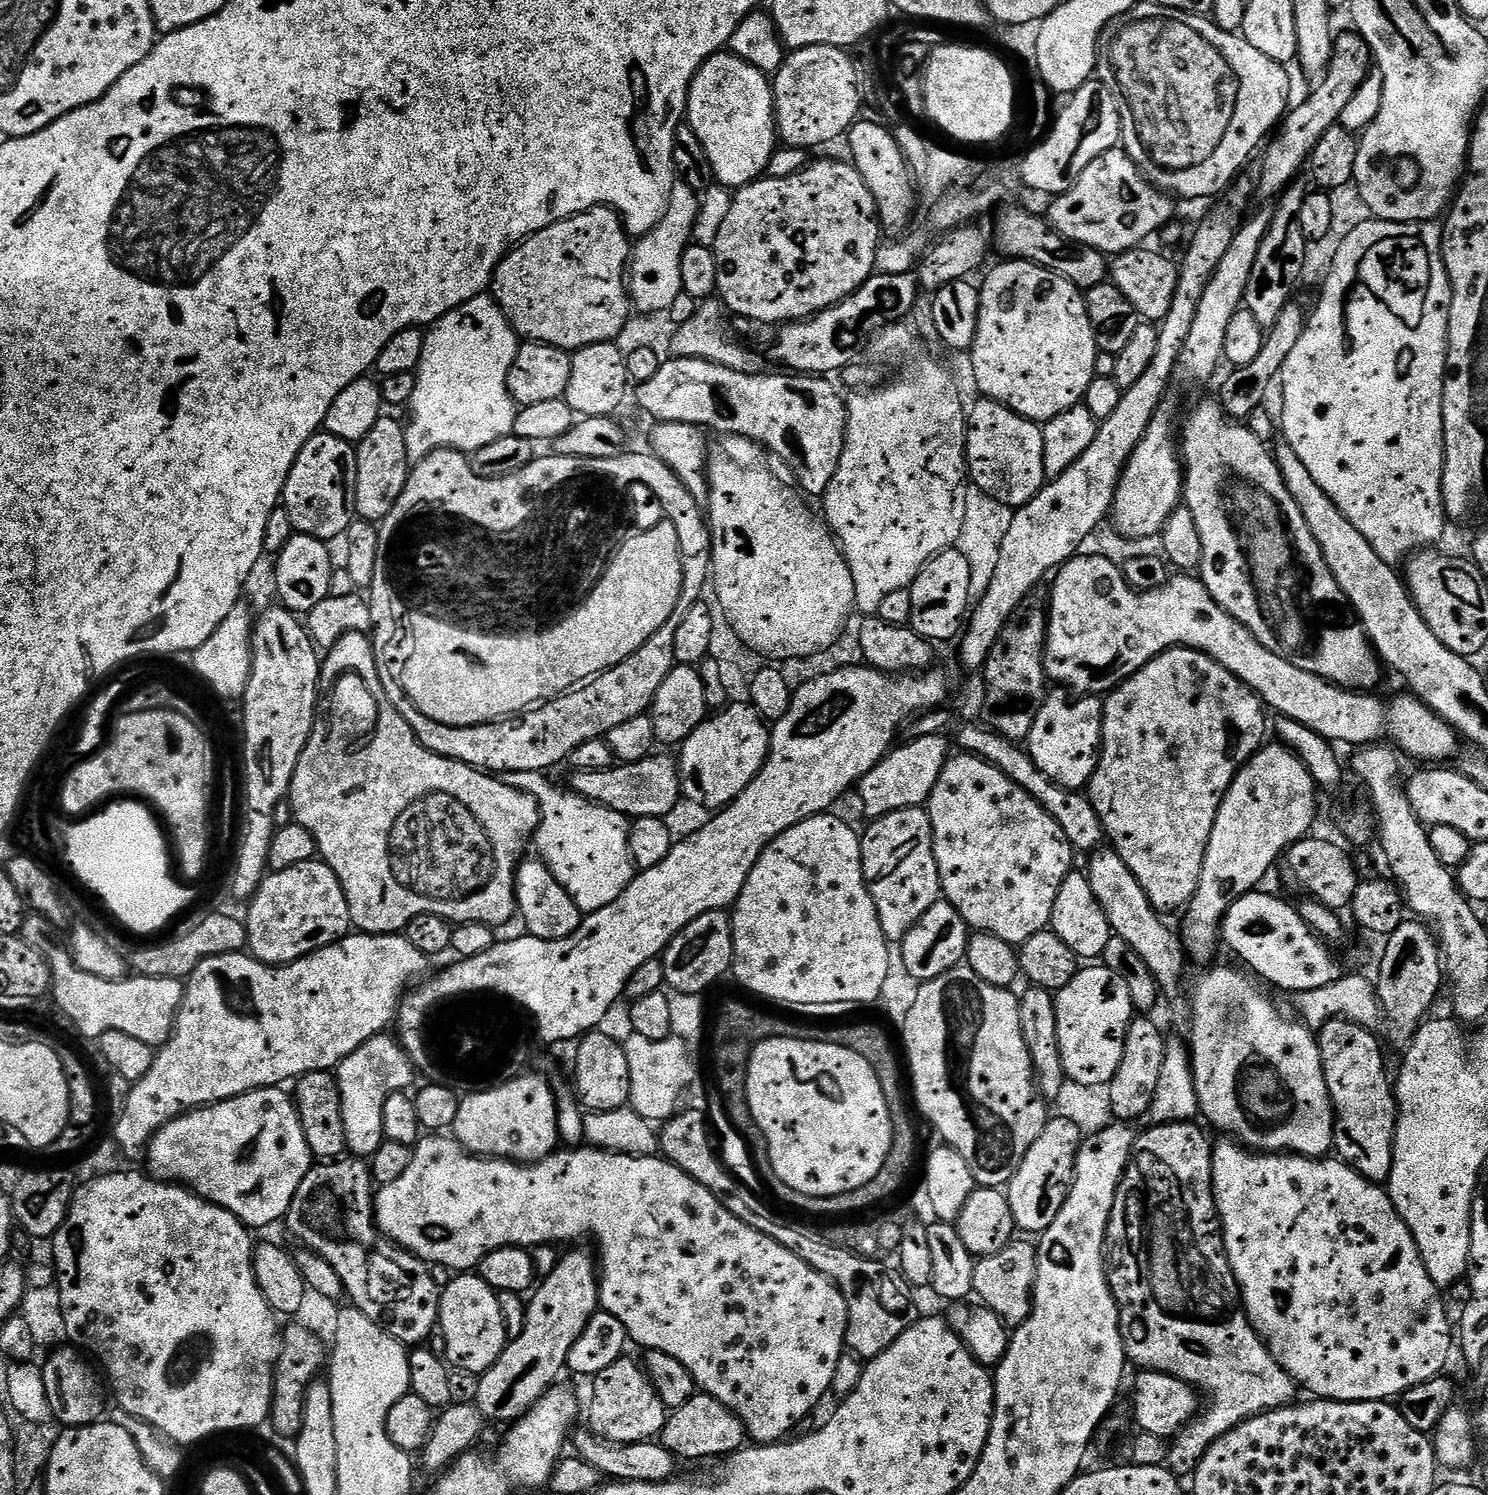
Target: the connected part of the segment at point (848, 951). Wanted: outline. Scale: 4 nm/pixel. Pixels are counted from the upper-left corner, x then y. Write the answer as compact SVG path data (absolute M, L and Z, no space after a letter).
M833 814L811 816L798 826L790 826L774 842L766 846L766 850L758 858L754 870L750 870L750 878L746 878L746 886L742 886L742 894L731 909L732 933L734 934L734 977L748 992L756 996L765 996L768 1000L777 1000L780 1004L873 1004L880 999L880 991L886 982L886 974L890 970L893 953L888 953L890 941L882 934L882 922L878 922L878 910L874 906L874 898L868 889L862 866L862 850L860 849L859 831L855 832L844 820Z

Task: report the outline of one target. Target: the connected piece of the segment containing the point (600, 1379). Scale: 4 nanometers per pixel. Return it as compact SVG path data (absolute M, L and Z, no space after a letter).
M622 1358L614 1362L614 1366L606 1366L606 1370L594 1378L594 1398L586 1407L587 1427L594 1435L612 1444L656 1440L670 1415L670 1409L664 1405L662 1398L658 1398L658 1390L654 1390L645 1365L628 1359Z

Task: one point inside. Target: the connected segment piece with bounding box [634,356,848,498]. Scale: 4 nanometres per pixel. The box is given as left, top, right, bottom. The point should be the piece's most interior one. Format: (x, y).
(802, 418)

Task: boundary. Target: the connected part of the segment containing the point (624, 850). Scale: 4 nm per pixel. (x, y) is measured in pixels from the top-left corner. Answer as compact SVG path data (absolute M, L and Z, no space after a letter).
M509 772L506 782L519 792L528 792L538 802L540 807L540 825L536 828L534 848L537 848L539 859L558 878L560 885L574 898L581 914L597 912L602 906L610 906L630 886L633 876L638 869L632 863L630 852L630 820L629 817L618 814L606 806L597 804L595 800L587 800L571 790L563 792L548 781L549 777L543 772Z

